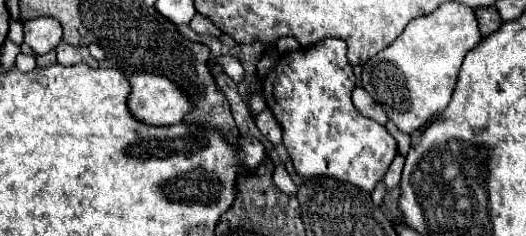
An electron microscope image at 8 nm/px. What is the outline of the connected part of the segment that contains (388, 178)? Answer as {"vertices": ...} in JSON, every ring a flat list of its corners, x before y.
{"vertices":[[397,154,384,176,384,183,395,183,395,189,399,187,402,170,405,163,405,156]]}

